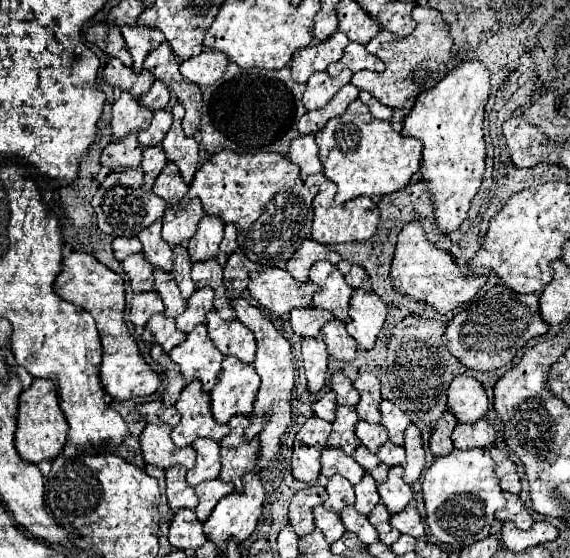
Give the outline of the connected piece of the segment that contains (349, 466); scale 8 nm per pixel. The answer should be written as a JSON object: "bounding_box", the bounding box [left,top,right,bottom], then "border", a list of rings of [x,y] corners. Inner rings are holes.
{"bounding_box":[321,448,365,484],"border":[[[325,448],[321,454],[321,472],[323,476],[333,476],[333,474],[341,474],[345,476],[351,484],[357,484],[365,470],[355,462],[353,456],[347,456],[343,452],[343,448]]]}

